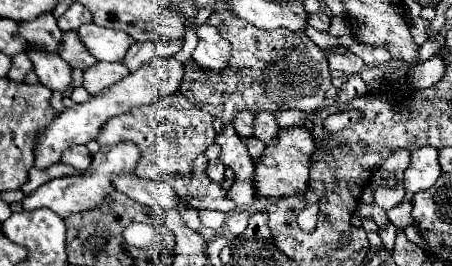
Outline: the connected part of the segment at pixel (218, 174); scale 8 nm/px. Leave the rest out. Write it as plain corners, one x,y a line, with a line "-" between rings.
215,159
215,161
209,161
209,167
207,167
207,175
213,179
213,181
217,181
217,183
223,183
223,179
225,179
225,165
219,161
219,159

